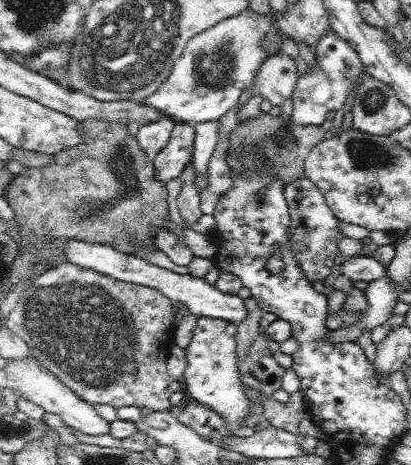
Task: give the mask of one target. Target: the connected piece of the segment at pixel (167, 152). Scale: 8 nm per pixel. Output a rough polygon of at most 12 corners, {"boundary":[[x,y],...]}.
{"boundary":[[176,122],[154,157],[155,179],[180,177],[192,161],[195,129]]}

